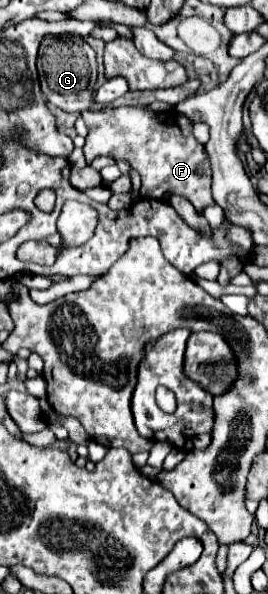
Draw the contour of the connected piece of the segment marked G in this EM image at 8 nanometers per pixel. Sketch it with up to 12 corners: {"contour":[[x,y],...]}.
{"contour":[[46,35],[38,75],[62,111],[100,111],[96,53],[80,35]]}

